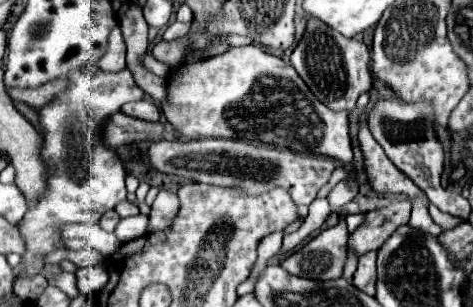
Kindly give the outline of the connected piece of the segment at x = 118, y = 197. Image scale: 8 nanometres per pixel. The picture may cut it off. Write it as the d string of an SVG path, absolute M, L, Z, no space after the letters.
M85 67L79 69L79 73L71 75L71 87L67 93L59 95L55 101L39 109L39 121L41 121L41 135L45 139L45 147L41 151L43 161L49 165L49 183L45 195L35 203L29 205L29 211L25 213L23 221L19 223L21 237L25 239L25 253L21 255L21 265L17 267L17 277L35 277L41 273L45 265L45 255L57 249L61 241L61 227L67 223L97 223L101 215L107 209L113 209L117 203L125 201L127 191L125 191L125 173L123 165L119 165L119 159L111 149L99 141L99 125L103 121L121 109L127 101L139 101L145 97L145 93L135 85L131 71L123 69L119 73L105 73L99 67Z

